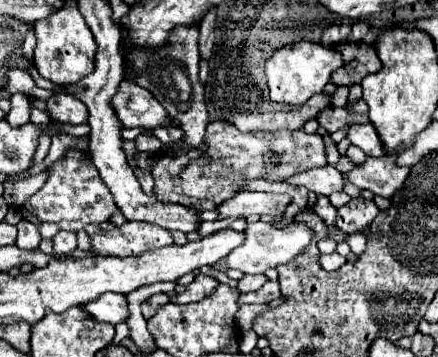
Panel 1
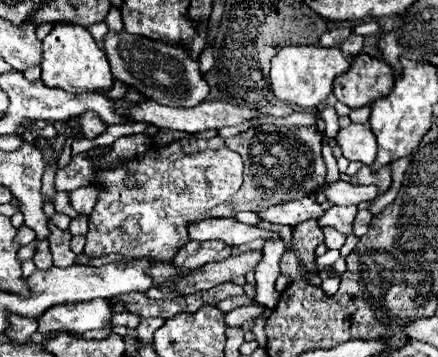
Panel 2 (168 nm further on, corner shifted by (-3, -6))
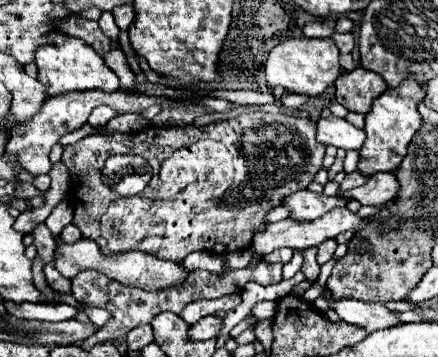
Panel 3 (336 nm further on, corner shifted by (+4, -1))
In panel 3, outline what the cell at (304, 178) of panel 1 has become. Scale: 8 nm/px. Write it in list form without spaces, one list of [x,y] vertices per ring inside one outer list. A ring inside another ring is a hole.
[[[392,173],[370,175],[362,187],[342,193],[344,199],[356,199],[362,205],[384,205],[390,203],[398,193],[398,183]]]

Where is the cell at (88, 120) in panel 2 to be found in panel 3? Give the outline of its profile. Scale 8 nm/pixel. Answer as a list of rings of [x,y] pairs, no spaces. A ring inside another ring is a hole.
[[[96,107],[88,117],[88,123],[92,127],[104,127],[112,117],[116,117],[116,111],[112,111],[110,107]]]

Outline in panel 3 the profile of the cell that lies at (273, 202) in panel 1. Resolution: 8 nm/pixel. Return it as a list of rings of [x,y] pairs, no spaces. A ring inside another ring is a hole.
[[[304,189],[304,191],[298,191],[298,193],[290,195],[290,197],[286,197],[282,207],[286,207],[290,211],[292,219],[312,221],[312,219],[318,219],[320,215],[328,213],[330,209],[342,207],[346,203],[348,203],[348,199],[342,199],[340,195],[326,197],[324,193],[318,195],[318,193],[312,193],[308,189]]]

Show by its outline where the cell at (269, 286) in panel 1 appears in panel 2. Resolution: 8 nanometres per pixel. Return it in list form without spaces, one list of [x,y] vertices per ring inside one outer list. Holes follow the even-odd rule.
[[[249,304],[249,306],[235,308],[235,310],[231,310],[231,312],[227,312],[227,314],[225,314],[225,324],[227,324],[229,328],[241,326],[243,322],[253,320],[261,310],[263,310],[263,306],[259,306],[259,304]]]

